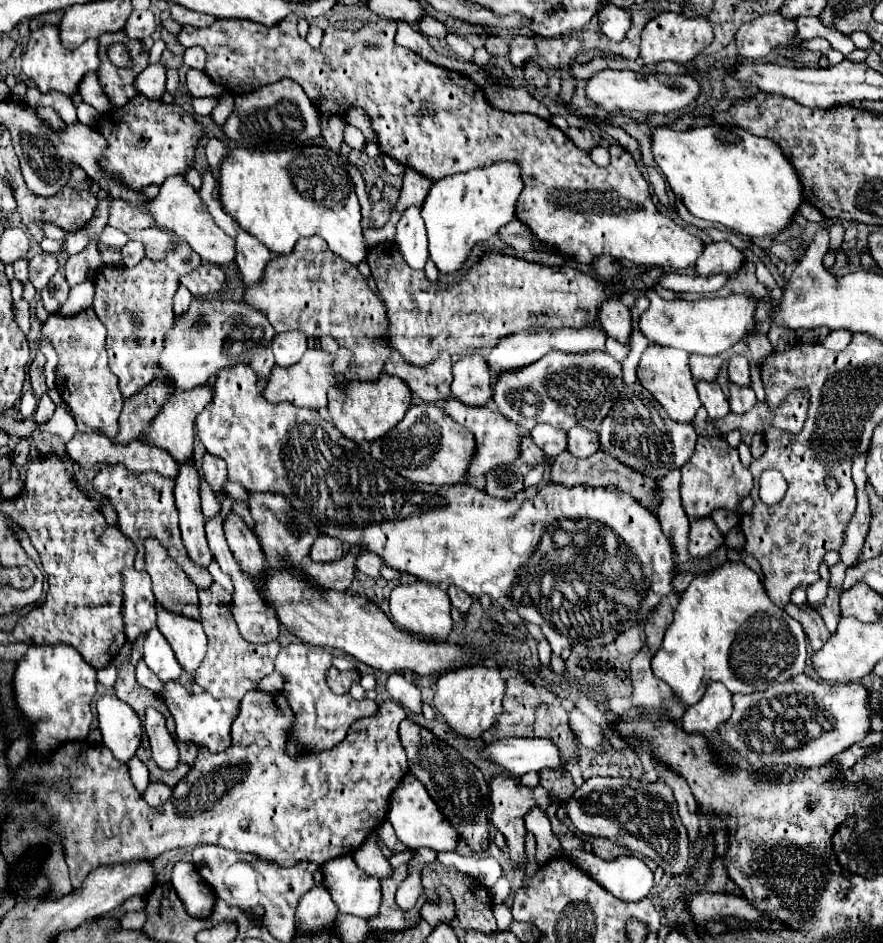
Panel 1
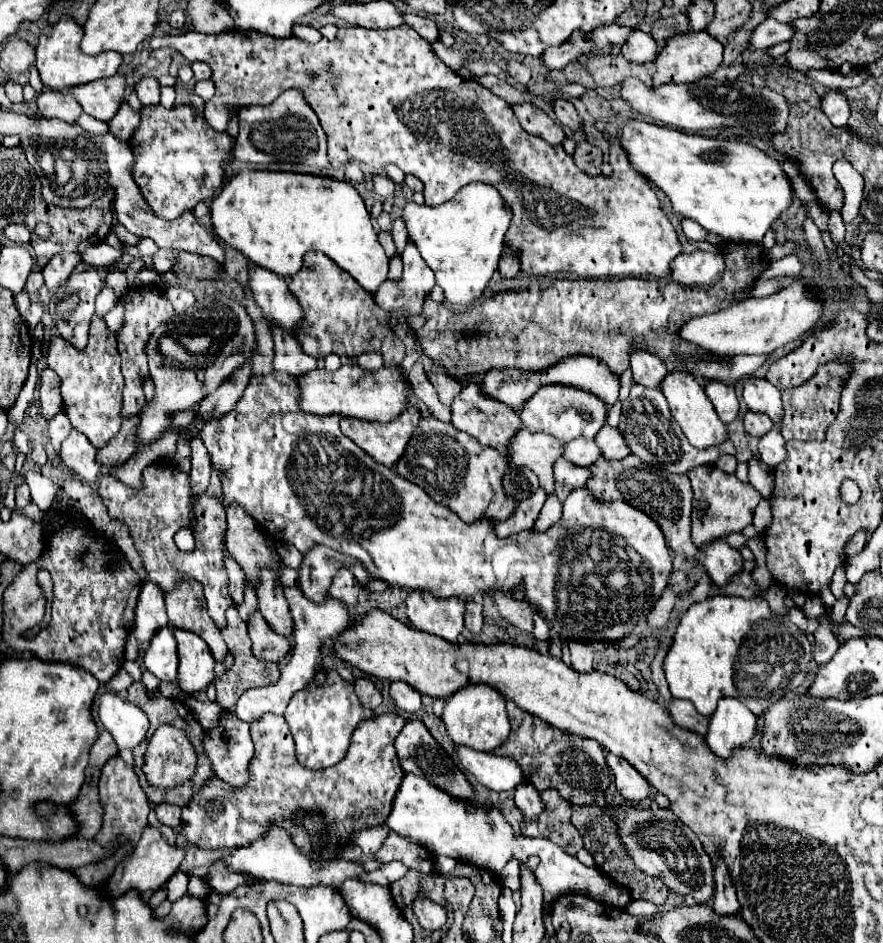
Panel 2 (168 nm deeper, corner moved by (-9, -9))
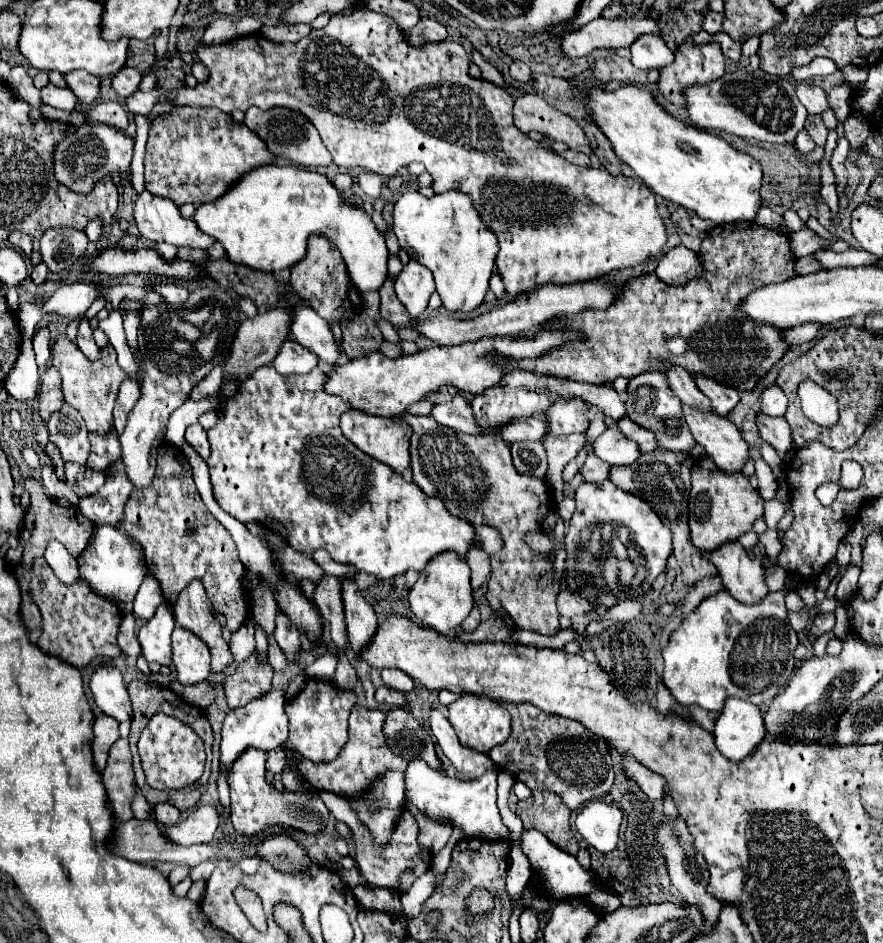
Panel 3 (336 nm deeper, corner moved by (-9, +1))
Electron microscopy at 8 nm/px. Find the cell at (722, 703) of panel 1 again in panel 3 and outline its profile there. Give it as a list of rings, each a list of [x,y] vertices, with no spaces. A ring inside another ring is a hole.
[[[727,698],[715,722],[715,744],[729,760],[743,760],[763,740],[763,712],[747,700]]]

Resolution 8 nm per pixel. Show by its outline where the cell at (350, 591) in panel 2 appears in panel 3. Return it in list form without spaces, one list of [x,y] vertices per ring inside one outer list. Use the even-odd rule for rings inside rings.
[[[355,578],[343,580],[343,608],[347,622],[347,636],[355,654],[369,642],[373,632],[377,630],[377,616],[373,608],[363,600]]]

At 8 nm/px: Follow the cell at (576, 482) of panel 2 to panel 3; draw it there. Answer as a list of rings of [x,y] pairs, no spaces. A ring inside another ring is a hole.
[[[589,454],[587,460],[585,460],[585,464],[581,466],[579,474],[581,474],[583,480],[587,480],[587,482],[603,482],[603,480],[607,478],[607,474],[609,474],[609,464],[605,464],[605,462],[599,460],[597,456]]]

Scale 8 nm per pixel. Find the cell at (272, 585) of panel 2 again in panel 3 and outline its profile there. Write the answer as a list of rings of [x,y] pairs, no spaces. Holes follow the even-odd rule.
[[[277,610],[277,618],[275,618],[275,640],[283,648],[289,660],[295,660],[299,656],[301,632],[297,626],[293,626],[293,622],[281,610]]]

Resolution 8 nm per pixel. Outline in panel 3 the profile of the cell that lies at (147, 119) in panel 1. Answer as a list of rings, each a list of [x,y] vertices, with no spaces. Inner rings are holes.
[[[175,106],[167,114],[159,114],[151,122],[147,152],[145,152],[145,188],[155,196],[169,198],[175,204],[203,204],[211,202],[217,196],[225,194],[225,190],[245,172],[255,166],[271,164],[275,156],[265,148],[265,142],[259,140],[245,124],[233,122],[233,118],[217,108],[191,108],[191,106]]]

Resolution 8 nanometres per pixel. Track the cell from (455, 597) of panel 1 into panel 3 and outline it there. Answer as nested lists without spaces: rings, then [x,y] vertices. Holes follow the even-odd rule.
[[[473,604],[471,614],[469,614],[469,616],[463,620],[463,624],[461,624],[461,626],[463,626],[463,630],[465,630],[465,632],[473,632],[473,630],[479,626],[479,622],[481,622],[479,618],[481,618],[479,608],[477,608],[477,604]]]

